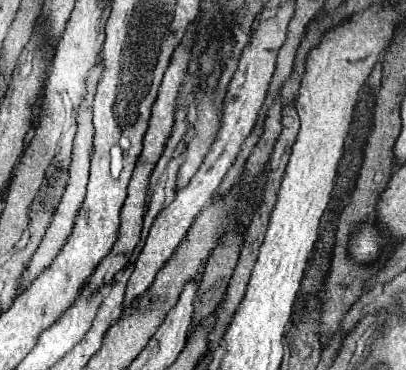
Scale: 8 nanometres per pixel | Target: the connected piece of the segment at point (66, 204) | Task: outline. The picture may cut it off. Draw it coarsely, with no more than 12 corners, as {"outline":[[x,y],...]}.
{"outline":[[103,60],[89,70],[77,110],[69,180],[31,256],[19,294],[51,266],[85,200],[93,150],[91,102]]}

